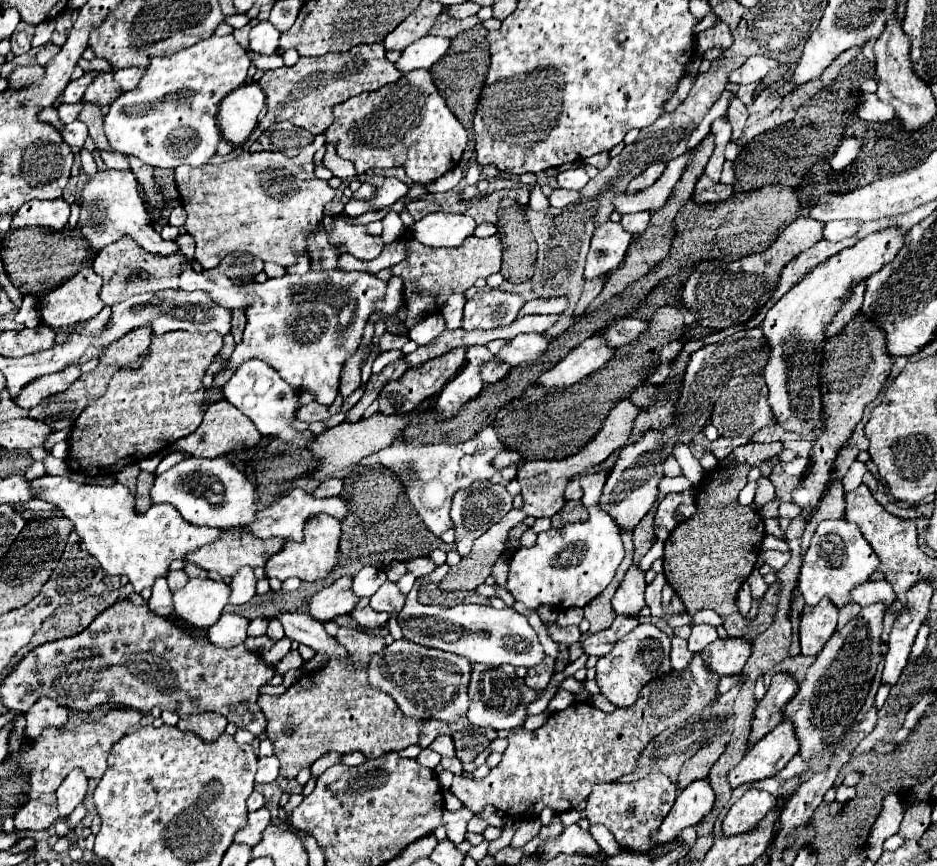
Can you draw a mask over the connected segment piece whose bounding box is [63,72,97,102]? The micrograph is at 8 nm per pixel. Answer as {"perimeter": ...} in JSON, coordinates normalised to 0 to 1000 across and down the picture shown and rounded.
{"perimeter":[[[91,83],[84,92],[78,92],[72,97],[72,102],[67,104],[67,113],[69,118],[86,118],[89,115],[89,109],[95,99],[95,95],[99,95],[104,88],[104,83]]]}

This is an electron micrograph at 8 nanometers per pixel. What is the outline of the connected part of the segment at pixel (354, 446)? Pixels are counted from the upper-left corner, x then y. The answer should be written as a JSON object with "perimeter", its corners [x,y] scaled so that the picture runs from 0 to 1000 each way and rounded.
{"perimeter":[[[400,476],[396,483],[385,483],[383,487],[377,487],[377,490],[366,487],[362,492],[351,494],[349,499],[338,503],[338,515],[332,517],[336,529],[340,529],[345,533],[345,538],[338,540],[332,550],[334,552],[351,552],[362,543],[366,543],[375,536],[381,536],[385,529],[396,527],[396,524],[417,515],[428,503],[428,499],[434,494],[434,490],[436,490],[436,480],[411,480],[407,476]]]}

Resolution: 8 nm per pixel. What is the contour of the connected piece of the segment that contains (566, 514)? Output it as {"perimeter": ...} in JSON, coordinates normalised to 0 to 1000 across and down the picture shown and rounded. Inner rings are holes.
{"perimeter":[[[607,577],[601,587],[599,587],[599,591],[594,591],[590,598],[588,598],[588,605],[590,605],[590,610],[599,610],[599,607],[603,607],[603,605],[607,605],[607,603],[622,603],[622,600],[626,600],[629,598],[629,594],[626,594],[626,587],[622,584],[622,580],[612,580],[612,577]]]}

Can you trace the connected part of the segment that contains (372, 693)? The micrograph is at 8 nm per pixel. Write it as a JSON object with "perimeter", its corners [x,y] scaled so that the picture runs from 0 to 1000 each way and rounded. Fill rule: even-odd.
{"perimeter":[[[362,725],[358,739],[370,751],[372,762],[351,762],[349,769],[340,771],[340,776],[330,776],[321,781],[302,804],[281,801],[276,806],[276,815],[285,829],[285,850],[293,859],[293,873],[300,878],[302,898],[315,898],[321,887],[332,885],[349,868],[360,868],[364,873],[372,868],[387,868],[392,875],[404,875],[407,871],[426,868],[447,857],[449,838],[454,831],[432,827],[415,801],[396,794],[392,788],[392,767],[400,753],[407,753],[411,748],[411,739],[407,734],[394,734],[377,725]]]}

